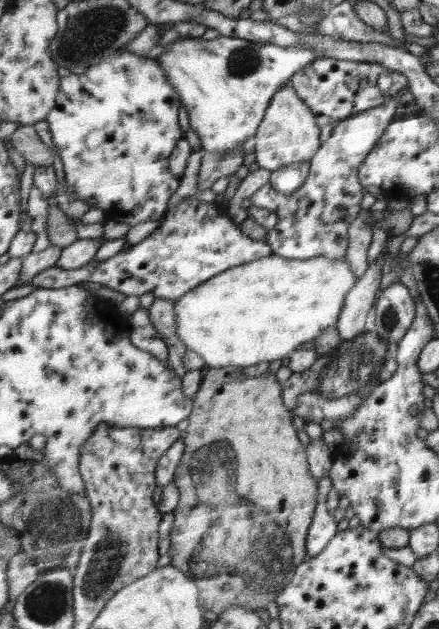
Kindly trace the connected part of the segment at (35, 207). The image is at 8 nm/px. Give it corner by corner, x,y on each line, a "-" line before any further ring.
34,185
30,190
28,196
28,207
26,208
30,216
30,221
26,229
34,231
36,233
36,242
32,252
40,252
48,248
50,240
48,238
48,232
46,232
46,217
48,217
48,203
42,196
42,191
38,190

